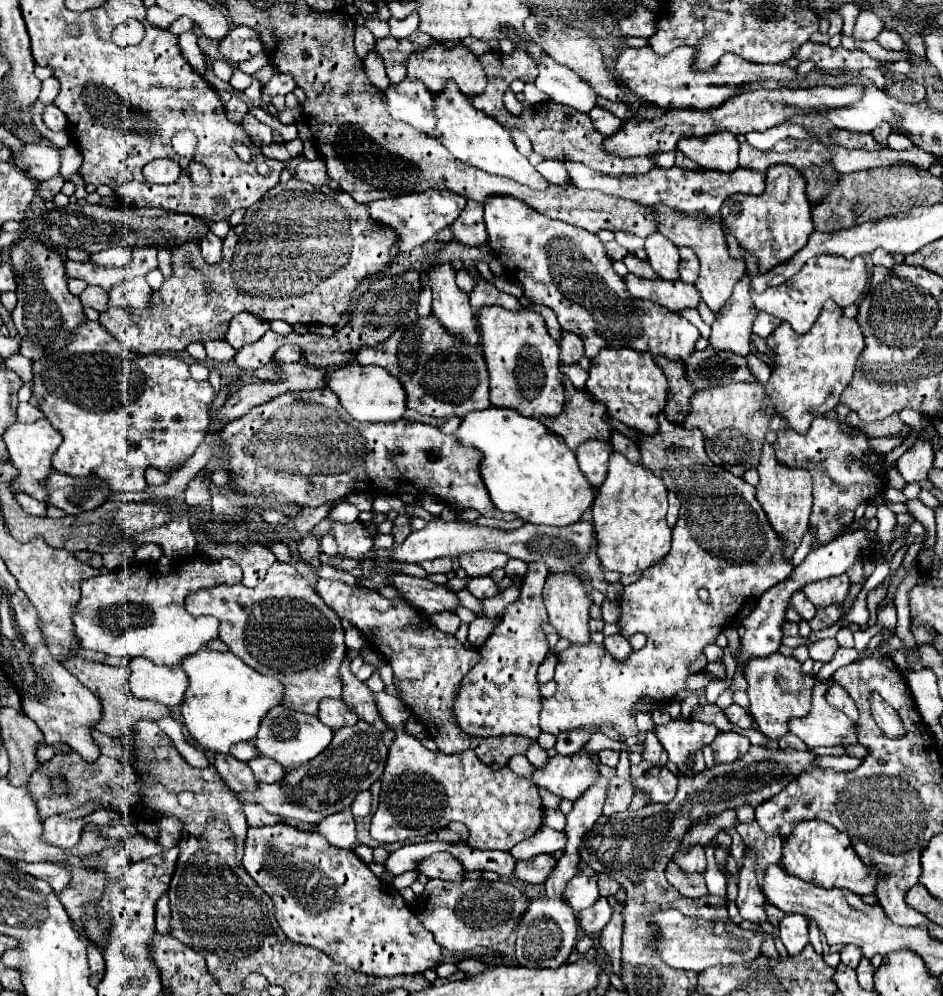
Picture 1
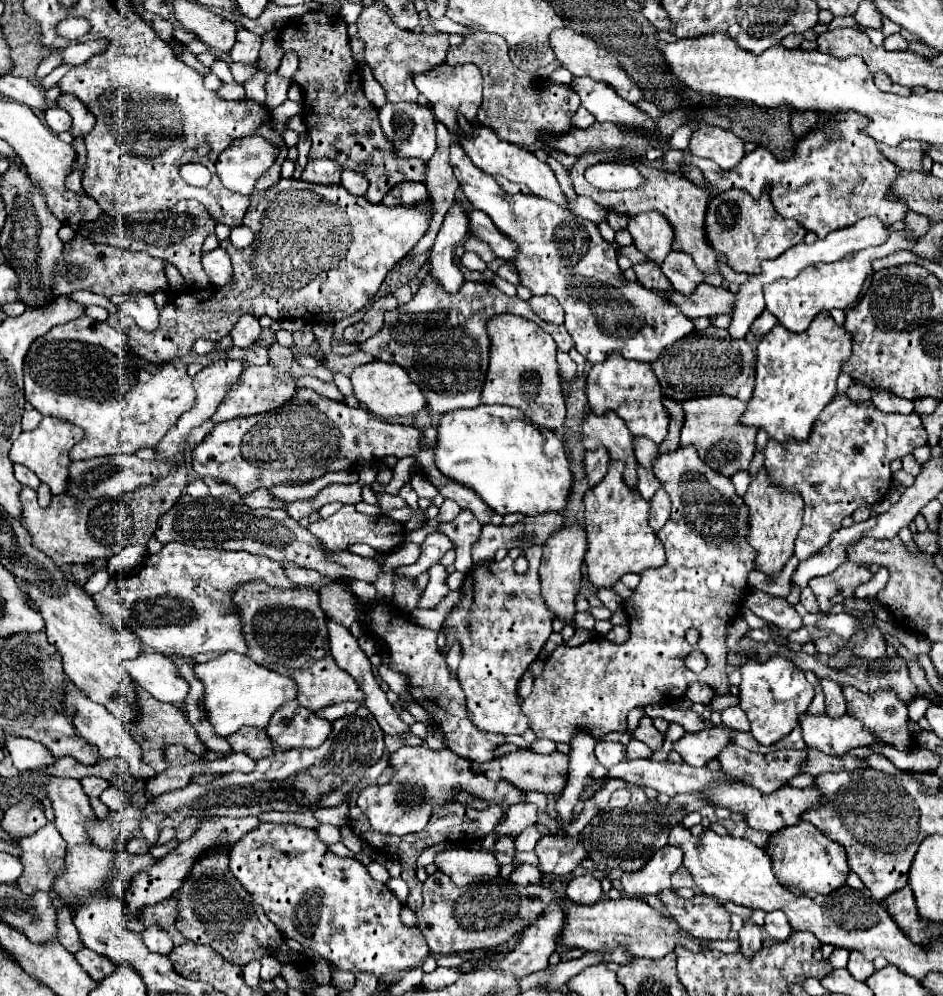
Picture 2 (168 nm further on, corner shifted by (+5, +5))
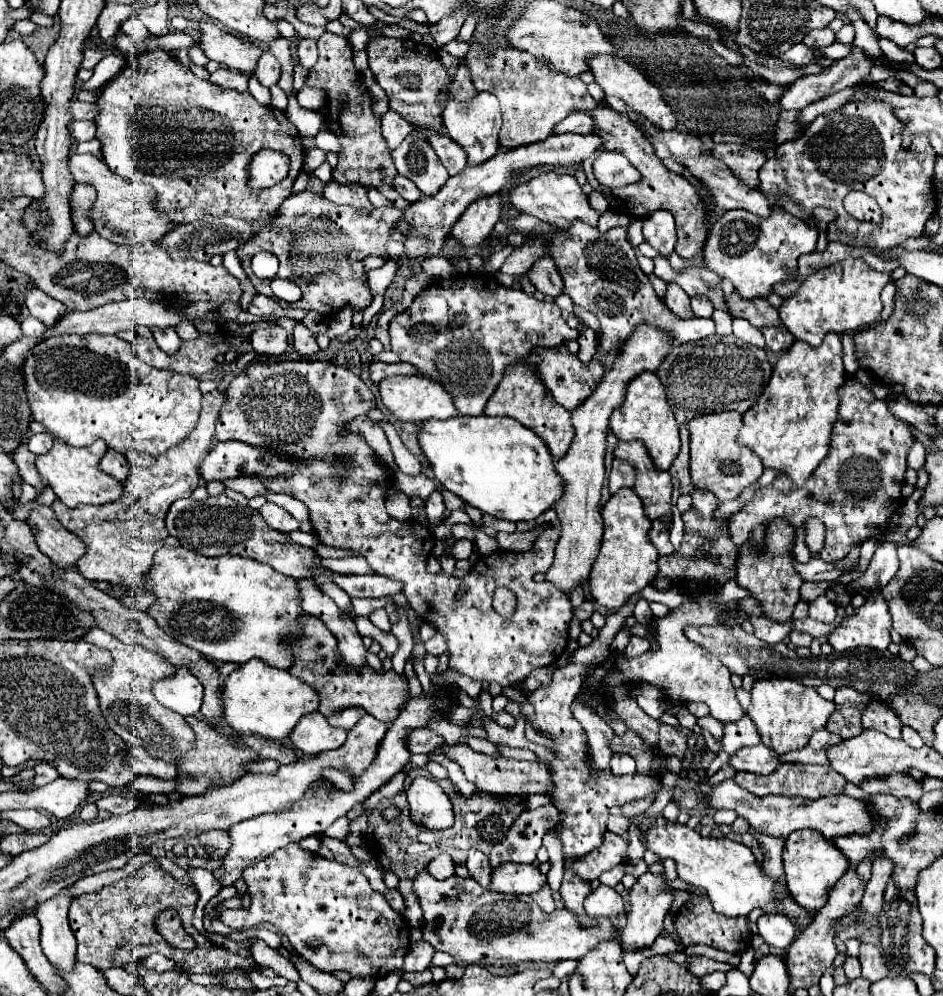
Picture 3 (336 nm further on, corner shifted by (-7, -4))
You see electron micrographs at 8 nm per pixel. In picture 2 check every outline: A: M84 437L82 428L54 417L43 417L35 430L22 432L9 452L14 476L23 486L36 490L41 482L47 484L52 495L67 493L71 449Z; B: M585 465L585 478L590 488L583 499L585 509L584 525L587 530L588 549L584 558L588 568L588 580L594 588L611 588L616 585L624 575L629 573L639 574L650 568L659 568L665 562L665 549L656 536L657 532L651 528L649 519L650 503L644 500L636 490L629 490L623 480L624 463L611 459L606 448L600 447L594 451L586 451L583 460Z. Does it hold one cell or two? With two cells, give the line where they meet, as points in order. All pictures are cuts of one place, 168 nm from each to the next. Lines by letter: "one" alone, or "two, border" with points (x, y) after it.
A: two, border (13, 463), (25, 465), (41, 481)
B: two, border (611, 459), (608, 462), (607, 471), (603, 478), (592, 487)

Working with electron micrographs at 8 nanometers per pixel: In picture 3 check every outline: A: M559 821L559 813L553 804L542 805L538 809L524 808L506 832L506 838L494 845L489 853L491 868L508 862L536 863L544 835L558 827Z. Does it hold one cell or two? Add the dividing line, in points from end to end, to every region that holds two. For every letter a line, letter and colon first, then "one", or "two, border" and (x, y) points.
A: one

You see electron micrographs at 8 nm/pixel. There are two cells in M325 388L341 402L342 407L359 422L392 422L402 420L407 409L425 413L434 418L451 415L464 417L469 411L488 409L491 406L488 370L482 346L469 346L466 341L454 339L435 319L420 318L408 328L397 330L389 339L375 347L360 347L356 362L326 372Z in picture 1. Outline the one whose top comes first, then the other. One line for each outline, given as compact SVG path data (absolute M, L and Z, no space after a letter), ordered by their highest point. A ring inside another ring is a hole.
M420 318L408 328L397 330L375 347L360 347L356 362L377 365L399 380L407 399L407 409L434 418L464 417L469 411L491 406L488 370L482 346L469 346L454 339L435 319Z
M358 362L326 372L325 388L341 402L342 407L359 422L392 422L402 420L406 409L406 394L403 385L377 365L361 365Z

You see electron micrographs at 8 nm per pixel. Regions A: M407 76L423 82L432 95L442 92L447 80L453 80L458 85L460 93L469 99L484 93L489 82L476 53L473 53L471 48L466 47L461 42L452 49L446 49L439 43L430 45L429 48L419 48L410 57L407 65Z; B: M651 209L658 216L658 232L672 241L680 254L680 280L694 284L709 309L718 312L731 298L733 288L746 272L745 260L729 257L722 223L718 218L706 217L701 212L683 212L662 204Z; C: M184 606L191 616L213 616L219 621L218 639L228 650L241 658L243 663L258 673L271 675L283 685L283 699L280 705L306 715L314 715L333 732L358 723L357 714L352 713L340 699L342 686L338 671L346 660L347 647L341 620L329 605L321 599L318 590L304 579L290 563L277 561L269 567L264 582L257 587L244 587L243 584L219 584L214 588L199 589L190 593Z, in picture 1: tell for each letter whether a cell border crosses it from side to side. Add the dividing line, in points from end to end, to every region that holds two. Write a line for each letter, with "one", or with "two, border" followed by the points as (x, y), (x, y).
A: one
B: two, border (677, 249), (687, 245), (698, 259), (699, 269), (694, 283)
C: two, border (339, 699), (325, 697), (318, 704), (316, 715)

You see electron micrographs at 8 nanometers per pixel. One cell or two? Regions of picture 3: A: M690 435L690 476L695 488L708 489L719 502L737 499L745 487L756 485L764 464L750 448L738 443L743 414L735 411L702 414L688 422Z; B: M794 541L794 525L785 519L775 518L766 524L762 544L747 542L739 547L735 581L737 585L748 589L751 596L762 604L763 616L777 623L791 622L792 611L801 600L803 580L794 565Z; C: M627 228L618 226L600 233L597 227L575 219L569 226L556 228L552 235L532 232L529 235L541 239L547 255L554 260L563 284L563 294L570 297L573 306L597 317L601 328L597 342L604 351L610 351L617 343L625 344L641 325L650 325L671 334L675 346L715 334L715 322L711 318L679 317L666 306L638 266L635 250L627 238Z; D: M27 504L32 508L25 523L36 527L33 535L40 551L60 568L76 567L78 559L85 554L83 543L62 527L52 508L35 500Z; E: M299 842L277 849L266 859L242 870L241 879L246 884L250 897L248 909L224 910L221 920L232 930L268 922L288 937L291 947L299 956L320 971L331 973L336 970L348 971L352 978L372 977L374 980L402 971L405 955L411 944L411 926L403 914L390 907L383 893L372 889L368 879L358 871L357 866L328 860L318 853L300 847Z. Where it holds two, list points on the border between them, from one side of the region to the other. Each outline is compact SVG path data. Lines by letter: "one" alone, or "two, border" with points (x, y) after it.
A: one
B: one
C: one
D: one
E: one

